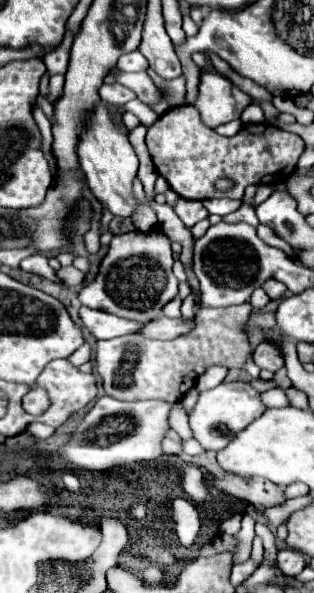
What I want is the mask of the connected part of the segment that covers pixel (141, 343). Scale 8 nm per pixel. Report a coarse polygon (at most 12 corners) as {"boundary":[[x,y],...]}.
{"boundary":[[252,306],[202,308],[176,340],[98,340],[108,396],[178,402],[210,366],[258,378]]}

